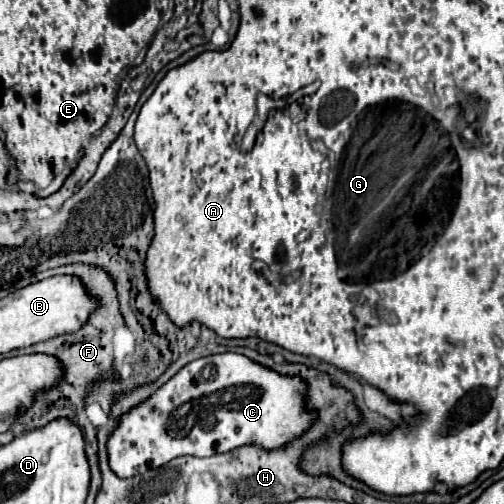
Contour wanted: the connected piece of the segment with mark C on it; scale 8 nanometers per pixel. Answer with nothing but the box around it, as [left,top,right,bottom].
[107,354,315,478]

